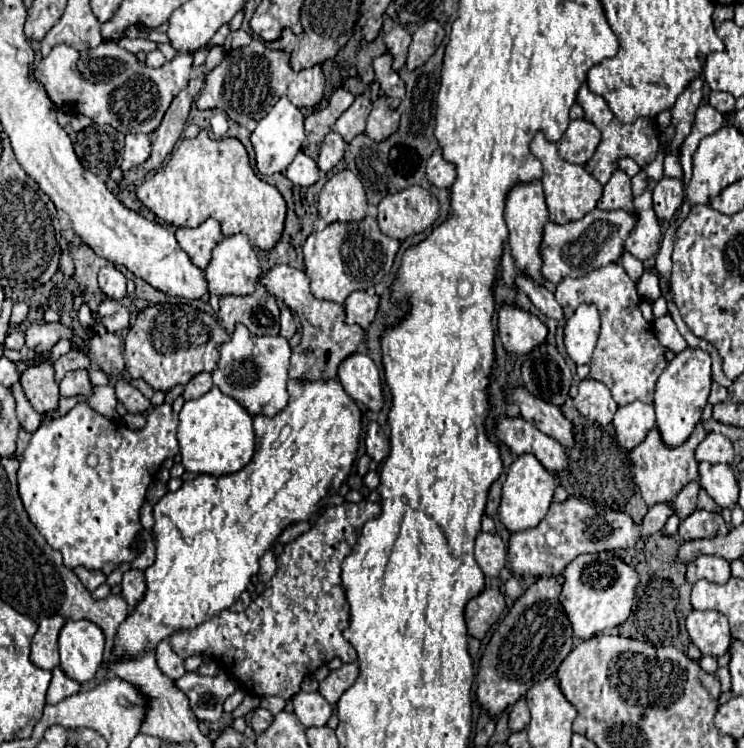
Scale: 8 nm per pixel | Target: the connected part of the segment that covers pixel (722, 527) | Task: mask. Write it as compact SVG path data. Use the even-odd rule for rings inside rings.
M694 510L690 516L680 520L678 536L680 540L696 540L696 538L714 538L726 532L728 532L728 526L720 514Z

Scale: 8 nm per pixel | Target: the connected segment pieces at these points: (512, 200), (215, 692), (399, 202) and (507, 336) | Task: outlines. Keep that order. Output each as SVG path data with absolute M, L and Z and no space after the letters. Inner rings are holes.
M540 180L534 182L520 182L516 186L510 188L508 196L506 196L506 226L510 230L510 248L512 248L512 258L518 266L520 272L528 274L534 282L542 282L540 278L540 254L538 254L538 246L542 242L542 228L548 222L548 208L544 202L544 190Z
M186 672L174 682L188 698L196 718L206 722L216 722L222 716L222 702L236 692L236 682L232 676L220 672L216 676L200 676Z
M408 186L402 192L388 194L378 204L380 230L396 240L422 234L440 216L440 202L422 186Z
M502 304L498 310L498 336L506 350L528 354L546 340L546 326L528 310L516 304Z

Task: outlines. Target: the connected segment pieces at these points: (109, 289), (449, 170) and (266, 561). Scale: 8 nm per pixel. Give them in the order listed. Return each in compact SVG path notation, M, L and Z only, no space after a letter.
M114 264L100 268L98 284L100 284L100 290L112 300L120 300L126 296L126 276L120 270L116 270Z
M436 150L430 160L428 160L428 168L426 168L426 178L438 186L438 188L450 188L454 184L456 178L456 170L452 162L446 162L446 158L442 158L442 152Z
M266 552L262 558L260 558L260 580L262 582L268 582L274 574L276 574L276 558L274 558L274 552Z

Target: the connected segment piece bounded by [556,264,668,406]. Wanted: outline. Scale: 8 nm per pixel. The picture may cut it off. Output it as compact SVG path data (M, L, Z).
M610 264L582 278L564 278L556 288L556 298L566 316L572 316L582 302L598 306L602 328L590 362L590 378L606 384L620 406L634 400L652 404L656 380L668 364L664 360L666 348L656 340L652 324L644 320L638 308L640 296L636 294L636 282L624 272L624 268L620 264Z

